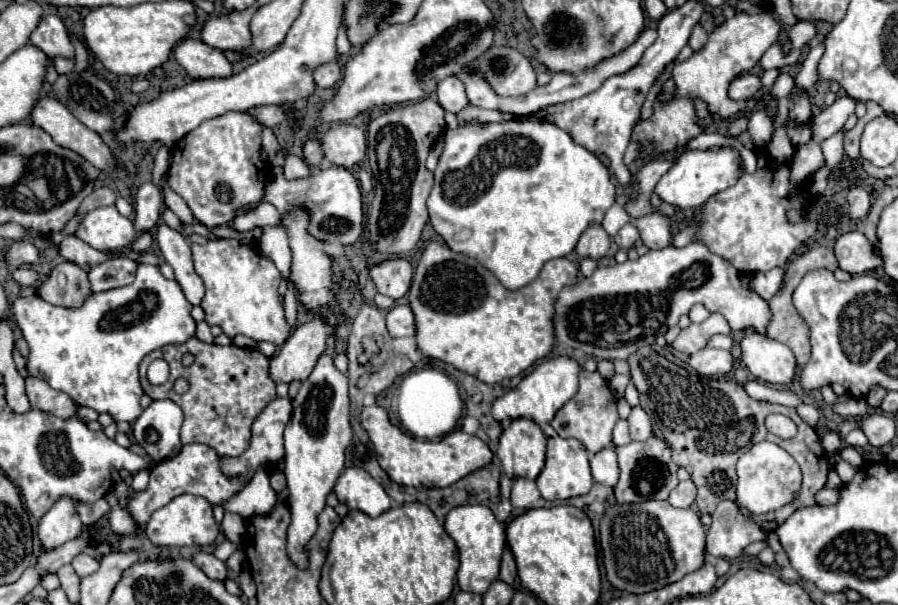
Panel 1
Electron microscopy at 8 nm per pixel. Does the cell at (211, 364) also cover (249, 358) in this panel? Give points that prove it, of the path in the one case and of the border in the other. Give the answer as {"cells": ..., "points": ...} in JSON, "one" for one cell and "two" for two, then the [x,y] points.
{"cells":"one","points":[[230,359]]}

